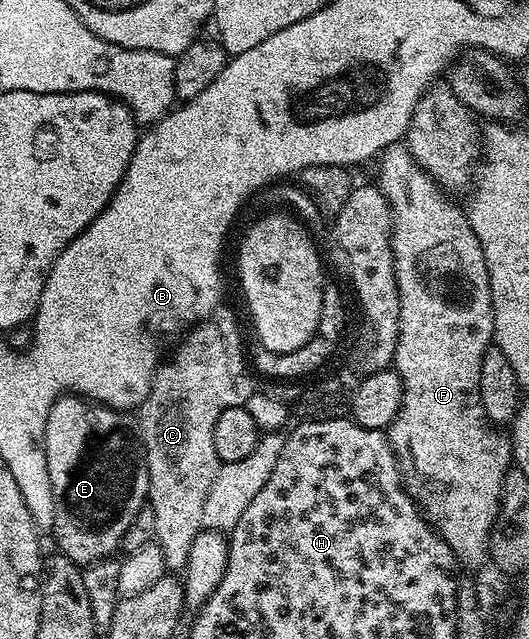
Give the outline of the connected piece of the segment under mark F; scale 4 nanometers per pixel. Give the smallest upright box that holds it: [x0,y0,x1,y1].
[378,143,513,565]

